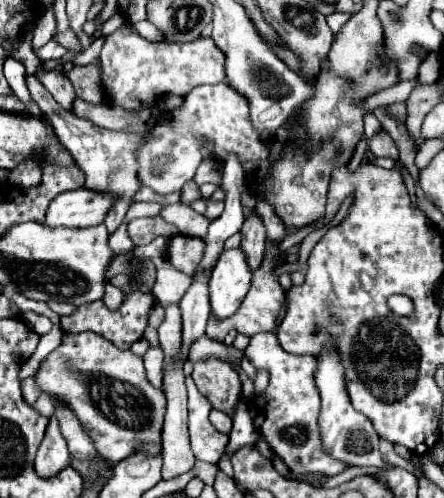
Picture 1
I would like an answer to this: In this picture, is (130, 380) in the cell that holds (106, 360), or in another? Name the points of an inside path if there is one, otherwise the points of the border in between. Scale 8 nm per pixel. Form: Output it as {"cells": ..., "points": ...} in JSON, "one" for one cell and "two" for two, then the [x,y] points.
{"cells":"one","points":[[119,373]]}

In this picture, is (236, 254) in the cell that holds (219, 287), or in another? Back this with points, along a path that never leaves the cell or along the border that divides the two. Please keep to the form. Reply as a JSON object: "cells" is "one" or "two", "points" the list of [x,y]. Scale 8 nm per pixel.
{"cells":"one","points":[[236,274]]}

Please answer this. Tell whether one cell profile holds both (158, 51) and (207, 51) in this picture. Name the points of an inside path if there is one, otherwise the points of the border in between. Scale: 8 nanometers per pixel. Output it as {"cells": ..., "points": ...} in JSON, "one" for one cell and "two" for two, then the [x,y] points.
{"cells":"one","points":[[199,56]]}

